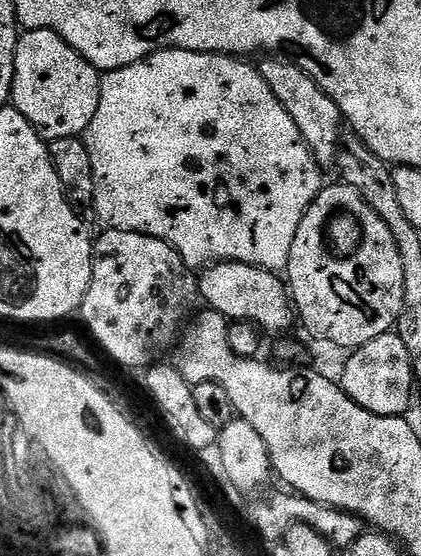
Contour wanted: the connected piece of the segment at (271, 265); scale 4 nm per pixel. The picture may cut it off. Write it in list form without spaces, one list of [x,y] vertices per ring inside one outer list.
[[[165,48],[162,52],[144,57],[140,62],[132,62],[132,66],[105,73],[102,76],[100,106],[85,130],[84,139],[88,146],[88,158],[92,158],[92,212],[98,215],[102,226],[160,238],[176,249],[191,270],[202,270],[211,264],[240,262],[275,274],[281,273],[288,266],[288,258],[292,254],[292,238],[296,238],[296,230],[300,230],[300,222],[308,206],[312,206],[324,187],[323,171],[315,163],[314,155],[308,150],[300,130],[296,130],[296,122],[292,122],[292,118],[288,118],[288,110],[276,102],[276,94],[268,90],[268,82],[264,82],[257,67],[245,59],[221,56],[215,52]]]

